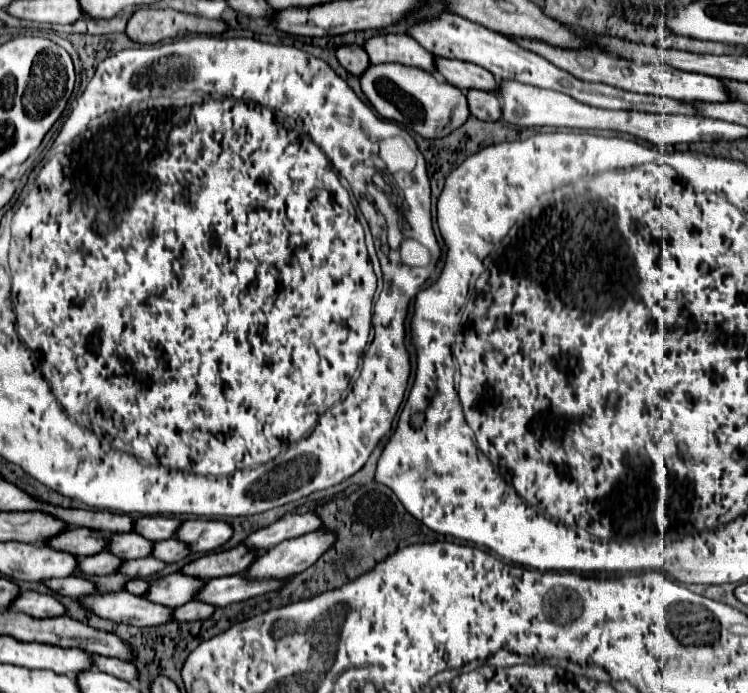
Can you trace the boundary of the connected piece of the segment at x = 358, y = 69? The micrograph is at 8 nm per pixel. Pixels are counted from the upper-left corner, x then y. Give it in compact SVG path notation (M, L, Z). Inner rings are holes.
M352 44L352 46L340 46L336 50L336 58L354 76L362 76L366 72L366 68L370 66L368 52L362 46L356 46L356 44Z

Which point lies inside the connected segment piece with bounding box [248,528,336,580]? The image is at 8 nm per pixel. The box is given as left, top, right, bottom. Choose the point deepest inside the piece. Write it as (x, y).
(291, 557)

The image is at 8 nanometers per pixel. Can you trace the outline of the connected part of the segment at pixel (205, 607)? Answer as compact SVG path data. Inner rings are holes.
M192 600L180 608L174 610L174 620L176 622L192 622L192 620L206 620L214 614L216 606L208 604L208 602L198 602L198 600Z

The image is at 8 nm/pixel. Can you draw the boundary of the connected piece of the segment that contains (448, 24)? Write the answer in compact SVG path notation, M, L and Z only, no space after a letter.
M442 14L436 20L426 20L410 28L410 36L420 42L428 52L440 56L440 58L454 58L462 62L472 62L476 66L486 68L492 72L498 80L516 80L522 84L530 86L540 86L546 90L556 90L562 94L568 94L570 98L576 98L582 104L594 106L594 108L604 108L604 110L636 110L636 112L648 112L648 114L686 114L686 116L696 116L696 110L688 106L688 102L676 102L670 98L662 96L652 96L652 94L634 94L626 92L608 84L594 84L594 82L584 82L580 78L574 78L570 72L554 66L546 58L542 58L536 52L530 52L516 42L504 38L502 34L492 34L492 30L484 26L476 26L474 22L464 20L458 14Z

